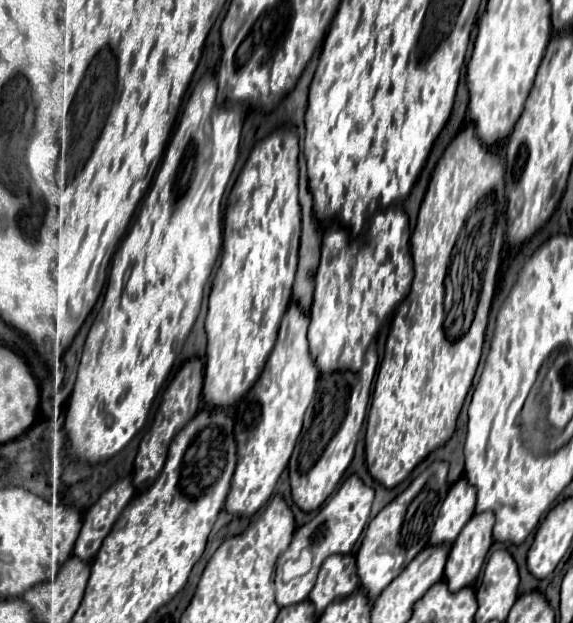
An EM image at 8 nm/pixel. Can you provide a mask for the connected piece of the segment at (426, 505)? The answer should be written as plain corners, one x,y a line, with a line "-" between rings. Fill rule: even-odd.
443,460
431,462
367,526
361,548
357,552
357,574
363,584
363,590
371,600
375,600
383,592
383,588
405,570
405,566
415,558
417,552
423,550
425,544
429,544
431,526
435,524
439,508
449,490
447,470
449,470
447,462

